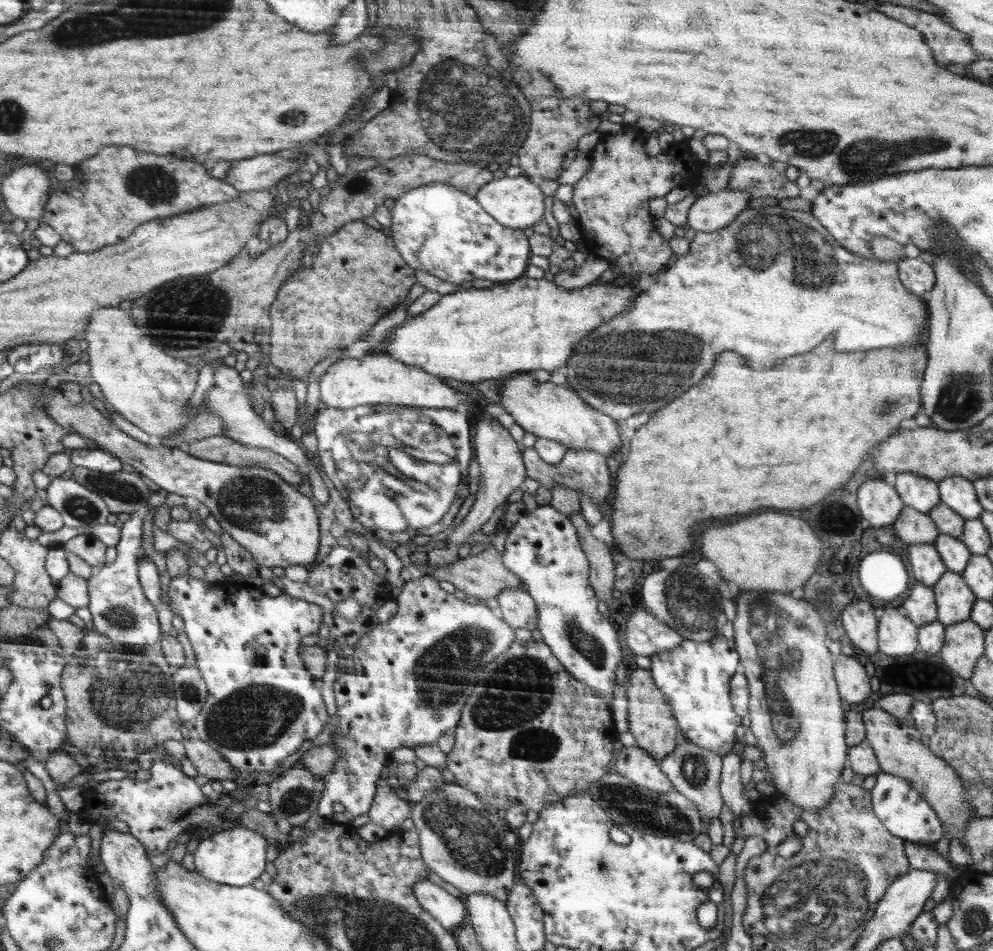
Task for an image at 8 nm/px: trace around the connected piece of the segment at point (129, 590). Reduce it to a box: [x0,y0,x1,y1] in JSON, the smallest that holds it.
[87,511,160,647]

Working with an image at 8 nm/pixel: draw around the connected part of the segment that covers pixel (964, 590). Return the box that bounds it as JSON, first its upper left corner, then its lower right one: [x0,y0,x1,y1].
[932,571,977,627]

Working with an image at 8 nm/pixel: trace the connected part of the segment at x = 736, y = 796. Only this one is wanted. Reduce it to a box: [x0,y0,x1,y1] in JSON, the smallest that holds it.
[719,752,754,816]

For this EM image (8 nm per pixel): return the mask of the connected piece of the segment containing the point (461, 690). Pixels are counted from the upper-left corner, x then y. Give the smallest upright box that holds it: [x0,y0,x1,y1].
[316,574,515,817]

